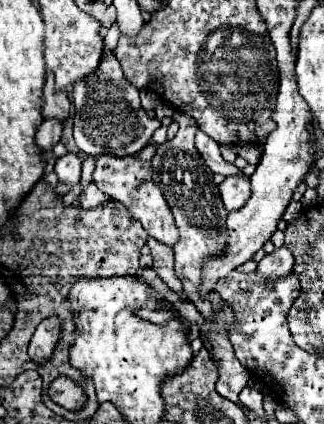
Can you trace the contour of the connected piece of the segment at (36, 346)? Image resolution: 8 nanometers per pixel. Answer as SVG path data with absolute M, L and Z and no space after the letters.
M59 318L43 320L37 326L37 330L29 342L29 358L35 364L47 362L53 356L53 350L59 342L59 336L61 336L61 320Z

